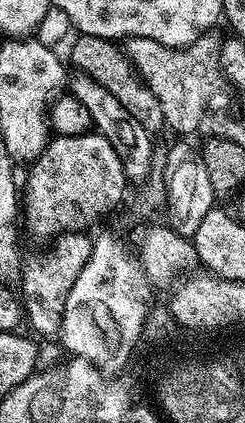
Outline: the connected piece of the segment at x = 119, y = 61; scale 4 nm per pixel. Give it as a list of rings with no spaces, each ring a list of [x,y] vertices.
[[[79,34],[77,38],[70,47],[69,62],[74,62],[81,74],[104,85],[104,89],[108,89],[108,93],[112,93],[112,97],[116,97],[116,101],[120,101],[120,105],[124,105],[124,109],[128,109],[128,113],[132,113],[132,117],[136,117],[136,121],[140,121],[146,131],[157,133],[158,130],[163,130],[166,118],[160,109],[160,101],[156,101],[150,88],[142,82],[142,78],[127,59],[125,50],[113,39],[83,34]]]

